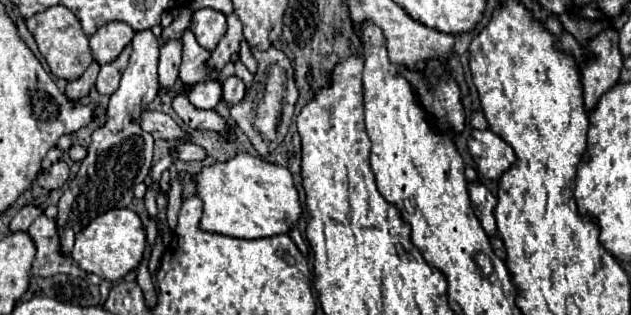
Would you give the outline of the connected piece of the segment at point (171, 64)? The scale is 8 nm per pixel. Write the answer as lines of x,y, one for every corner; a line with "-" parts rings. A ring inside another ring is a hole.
169,40
167,44
161,46
161,56
159,56
161,88
171,88
175,84
179,74
179,64
181,64
181,52
183,52
181,40

